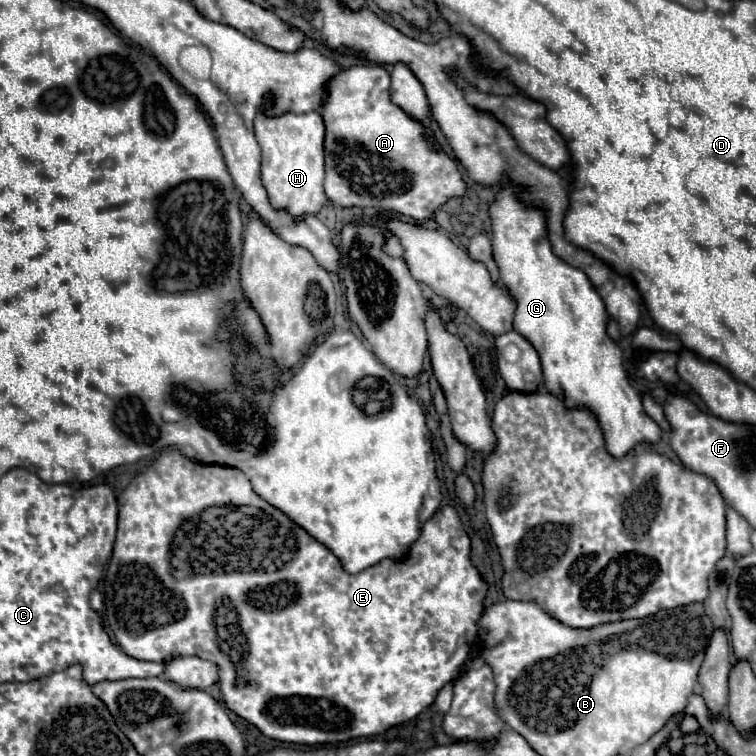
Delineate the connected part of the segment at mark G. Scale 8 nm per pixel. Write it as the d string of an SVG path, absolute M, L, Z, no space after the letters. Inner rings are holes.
M501 189L495 203L491 205L491 223L493 223L493 259L499 267L503 287L515 301L513 329L521 333L537 349L547 391L563 397L565 407L569 409L587 409L591 415L595 415L603 431L605 447L615 459L625 457L635 445L643 441L647 445L651 445L651 441L659 441L662 435L661 427L649 415L645 415L641 397L629 385L627 373L623 369L621 349L607 335L607 313L601 297L593 293L593 287L589 285L589 279L585 277L583 271L573 269L557 255L553 255L545 231L543 211L519 203L519 199L515 197L515 189Z

